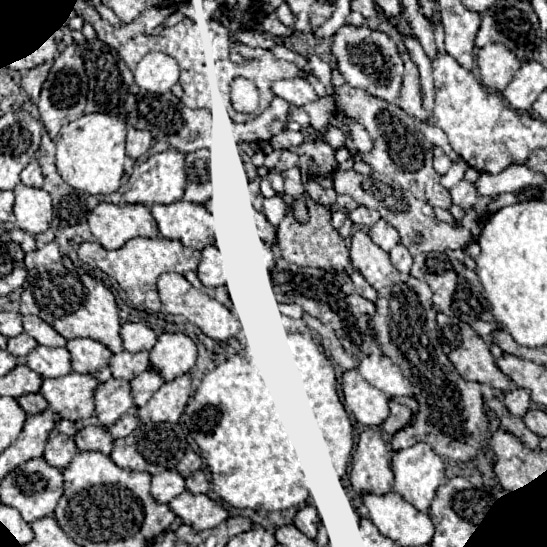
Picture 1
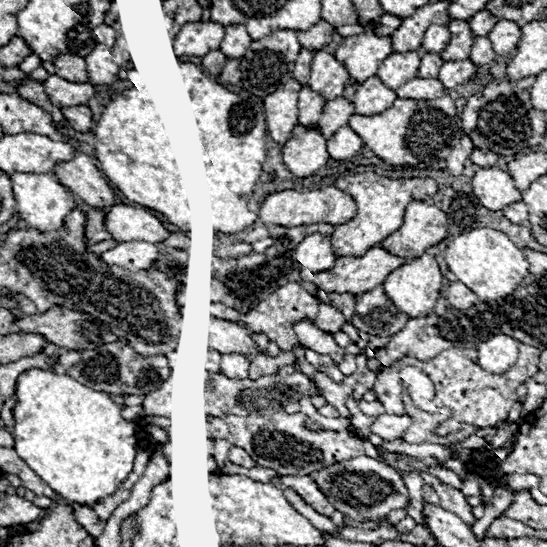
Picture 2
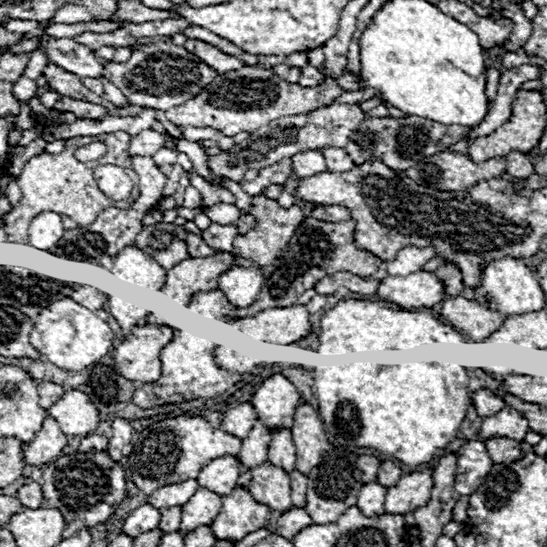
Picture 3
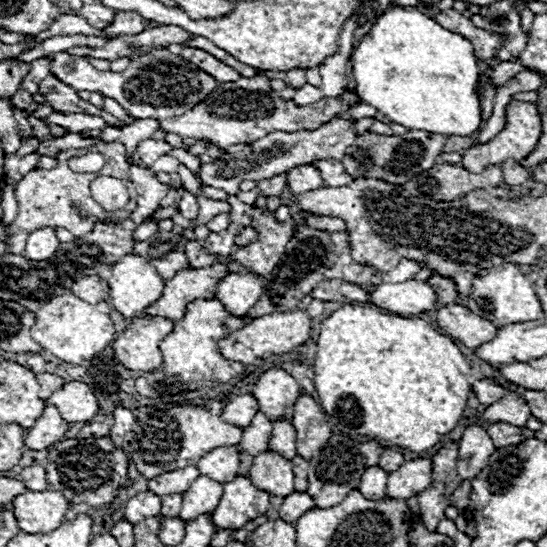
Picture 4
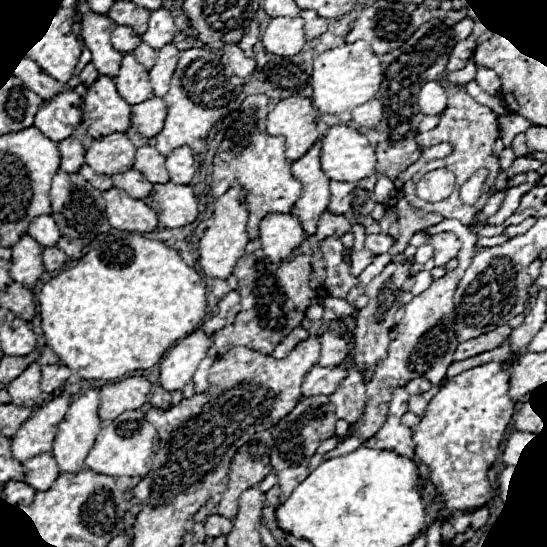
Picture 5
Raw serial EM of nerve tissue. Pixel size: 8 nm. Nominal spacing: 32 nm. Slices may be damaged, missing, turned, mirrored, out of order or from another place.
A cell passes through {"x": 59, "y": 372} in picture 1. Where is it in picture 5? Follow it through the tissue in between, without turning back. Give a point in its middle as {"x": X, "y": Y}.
{"x": 132, "y": 84}

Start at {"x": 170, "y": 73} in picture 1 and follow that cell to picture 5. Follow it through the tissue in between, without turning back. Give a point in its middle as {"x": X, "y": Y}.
{"x": 432, "y": 98}

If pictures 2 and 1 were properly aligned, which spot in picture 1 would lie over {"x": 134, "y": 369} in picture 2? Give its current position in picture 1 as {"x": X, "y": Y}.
{"x": 440, "y": 280}

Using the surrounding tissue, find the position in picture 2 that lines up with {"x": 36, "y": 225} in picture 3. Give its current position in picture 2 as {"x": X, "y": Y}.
{"x": 507, "y": 358}

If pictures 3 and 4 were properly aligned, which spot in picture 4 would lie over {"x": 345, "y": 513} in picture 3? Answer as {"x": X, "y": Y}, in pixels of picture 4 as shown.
{"x": 349, "y": 495}

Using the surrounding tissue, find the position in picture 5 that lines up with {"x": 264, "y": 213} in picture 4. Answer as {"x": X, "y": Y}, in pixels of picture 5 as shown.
{"x": 328, "y": 301}

